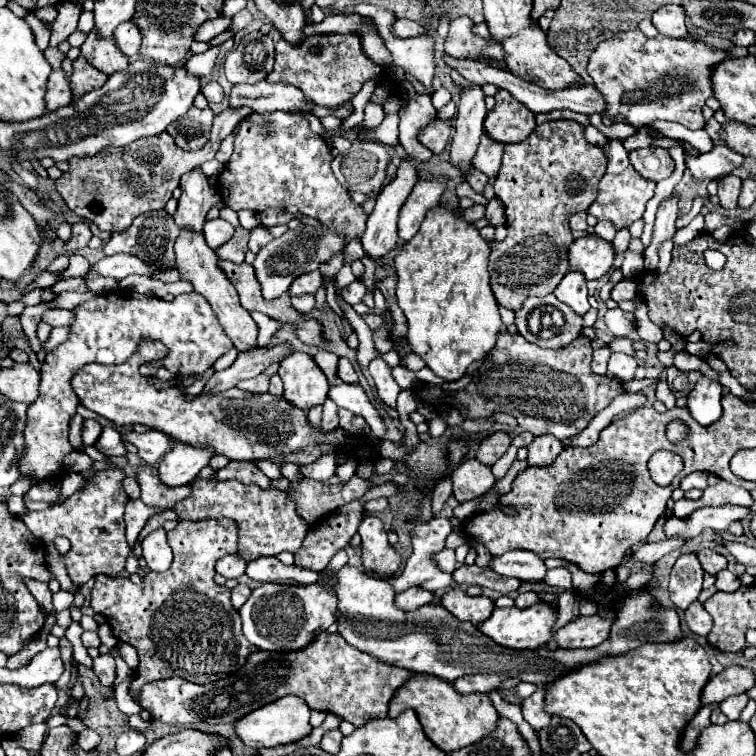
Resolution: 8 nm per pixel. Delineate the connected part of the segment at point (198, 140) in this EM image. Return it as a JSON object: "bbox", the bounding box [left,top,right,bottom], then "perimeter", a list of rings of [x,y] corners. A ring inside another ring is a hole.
{"bbox":[168,107,214,151],"perimeter":[[[190,107],[188,115],[184,115],[184,119],[176,119],[176,123],[172,123],[172,127],[168,127],[168,133],[174,137],[174,141],[180,149],[198,151],[208,141],[212,119],[214,119],[214,111],[210,107],[206,107],[204,111]]]}

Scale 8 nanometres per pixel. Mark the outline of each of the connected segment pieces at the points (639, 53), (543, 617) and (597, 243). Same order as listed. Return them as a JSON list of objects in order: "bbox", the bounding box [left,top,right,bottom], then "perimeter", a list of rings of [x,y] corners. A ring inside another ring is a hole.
[{"bbox":[588,29,728,129],"perimeter":[[[640,29],[616,33],[602,41],[588,61],[588,73],[608,103],[602,115],[604,125],[612,123],[612,115],[622,113],[636,129],[654,119],[676,121],[688,129],[702,129],[706,125],[702,107],[712,95],[712,67],[724,59],[728,59],[726,51],[708,47],[698,35],[678,39],[656,35],[648,39]],[[666,93],[672,93],[672,97],[666,97]]]},{"bbox":[478,603,558,651],"perimeter":[[[534,603],[526,609],[496,607],[492,615],[478,625],[478,629],[502,647],[516,651],[536,649],[546,645],[550,639],[550,629],[556,617],[558,613],[546,603]]]},{"bbox":[568,233,614,281],"perimeter":[[[596,233],[584,235],[568,247],[570,271],[580,271],[586,281],[604,277],[612,269],[614,257],[612,243],[606,243]]]}]

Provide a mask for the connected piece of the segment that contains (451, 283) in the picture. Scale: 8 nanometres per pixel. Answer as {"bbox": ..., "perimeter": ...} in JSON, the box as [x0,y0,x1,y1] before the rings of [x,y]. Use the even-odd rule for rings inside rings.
{"bbox":[394,205,502,381],"perimeter":[[[440,205],[428,211],[418,233],[408,243],[404,243],[402,251],[394,259],[398,275],[396,301],[408,321],[408,345],[416,355],[420,355],[426,361],[426,365],[438,377],[446,381],[460,379],[470,363],[486,357],[488,351],[496,345],[496,335],[502,329],[498,303],[490,289],[486,271],[488,255],[490,245],[478,235],[478,229],[474,229],[472,223],[458,217],[454,209],[446,209]]]}

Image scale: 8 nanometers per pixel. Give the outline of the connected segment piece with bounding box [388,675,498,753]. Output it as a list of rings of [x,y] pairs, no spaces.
[[[410,675],[404,687],[400,687],[400,691],[392,697],[388,717],[398,717],[406,707],[416,711],[426,737],[430,737],[430,741],[446,753],[492,733],[498,721],[498,711],[484,693],[462,695],[452,687],[452,683],[444,683],[444,679],[436,679],[432,675]]]

